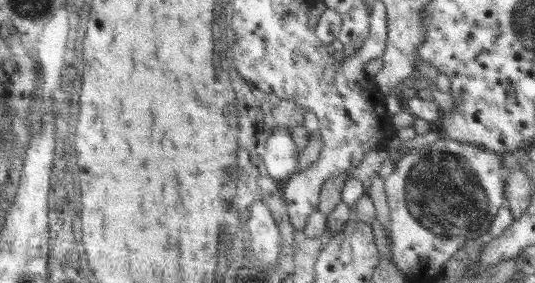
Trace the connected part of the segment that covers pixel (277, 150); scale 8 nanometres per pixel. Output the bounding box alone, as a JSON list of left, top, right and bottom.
[264,130,300,180]

